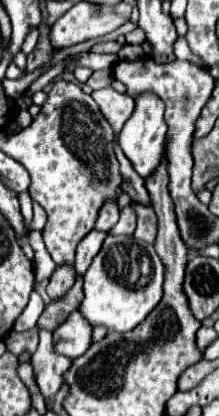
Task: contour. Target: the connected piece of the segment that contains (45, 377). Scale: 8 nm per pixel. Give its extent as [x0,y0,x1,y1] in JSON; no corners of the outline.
[31,330,71,397]

